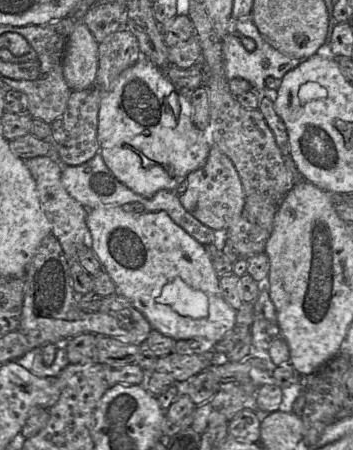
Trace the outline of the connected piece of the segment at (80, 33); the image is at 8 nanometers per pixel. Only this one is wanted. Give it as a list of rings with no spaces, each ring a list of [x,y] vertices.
[[[82,21],[76,22],[63,57],[63,74],[72,91],[94,86],[98,70],[99,43]]]

